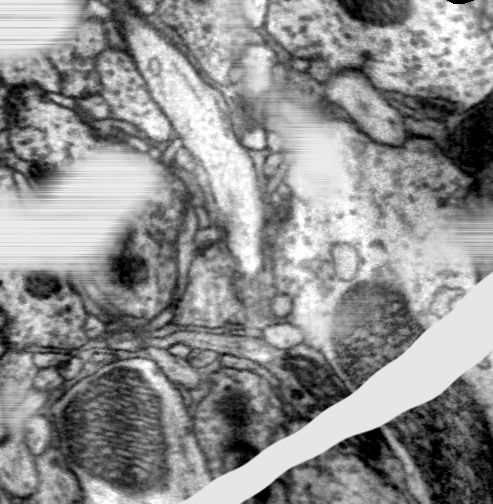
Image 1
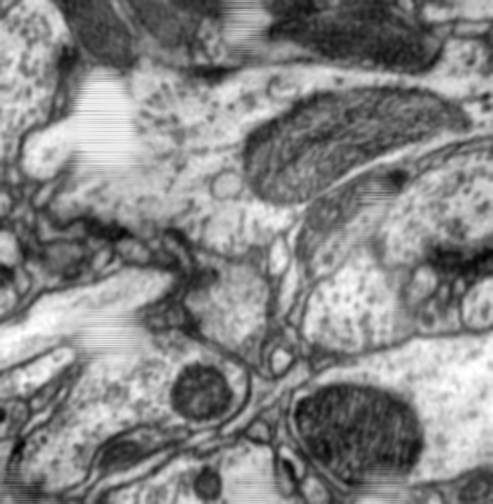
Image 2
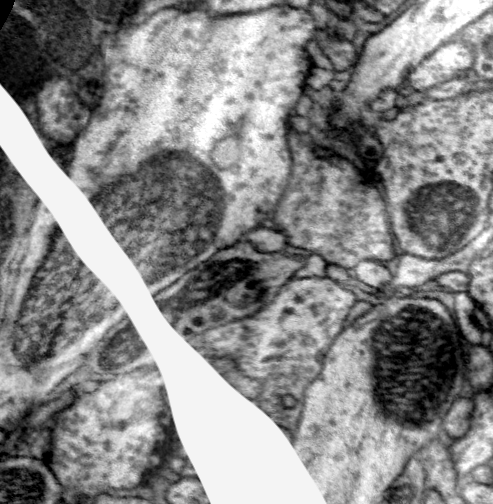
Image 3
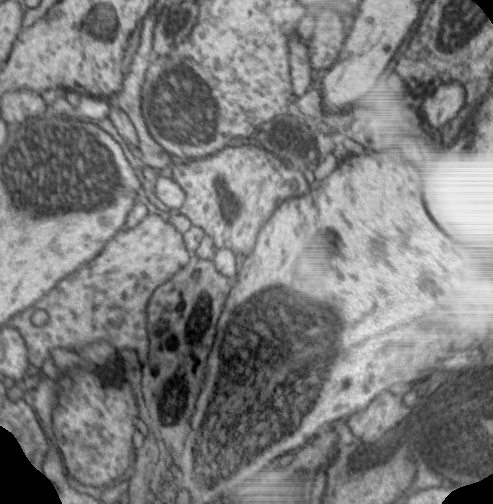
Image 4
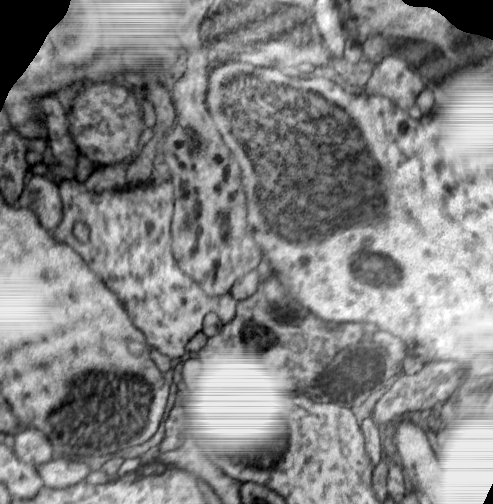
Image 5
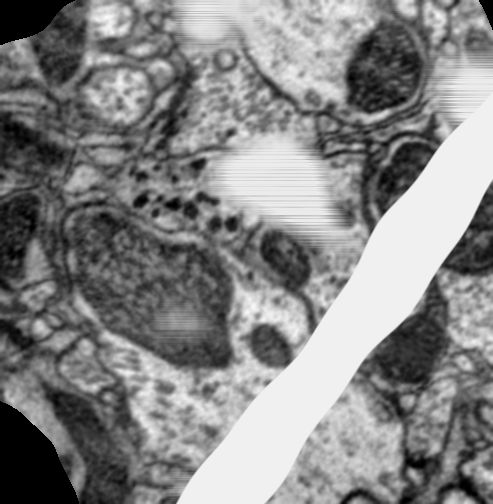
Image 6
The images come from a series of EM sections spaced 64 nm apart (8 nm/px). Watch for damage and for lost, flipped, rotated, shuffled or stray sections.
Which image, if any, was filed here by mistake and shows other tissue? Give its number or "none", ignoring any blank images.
none

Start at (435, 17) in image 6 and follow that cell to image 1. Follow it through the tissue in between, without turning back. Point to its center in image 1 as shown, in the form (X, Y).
(46, 380)

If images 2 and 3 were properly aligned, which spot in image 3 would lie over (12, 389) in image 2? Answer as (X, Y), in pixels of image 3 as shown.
(468, 53)

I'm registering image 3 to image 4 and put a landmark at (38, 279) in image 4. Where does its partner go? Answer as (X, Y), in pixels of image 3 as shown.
(327, 393)

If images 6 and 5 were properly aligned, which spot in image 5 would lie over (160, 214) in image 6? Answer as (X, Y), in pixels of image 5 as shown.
(233, 172)

